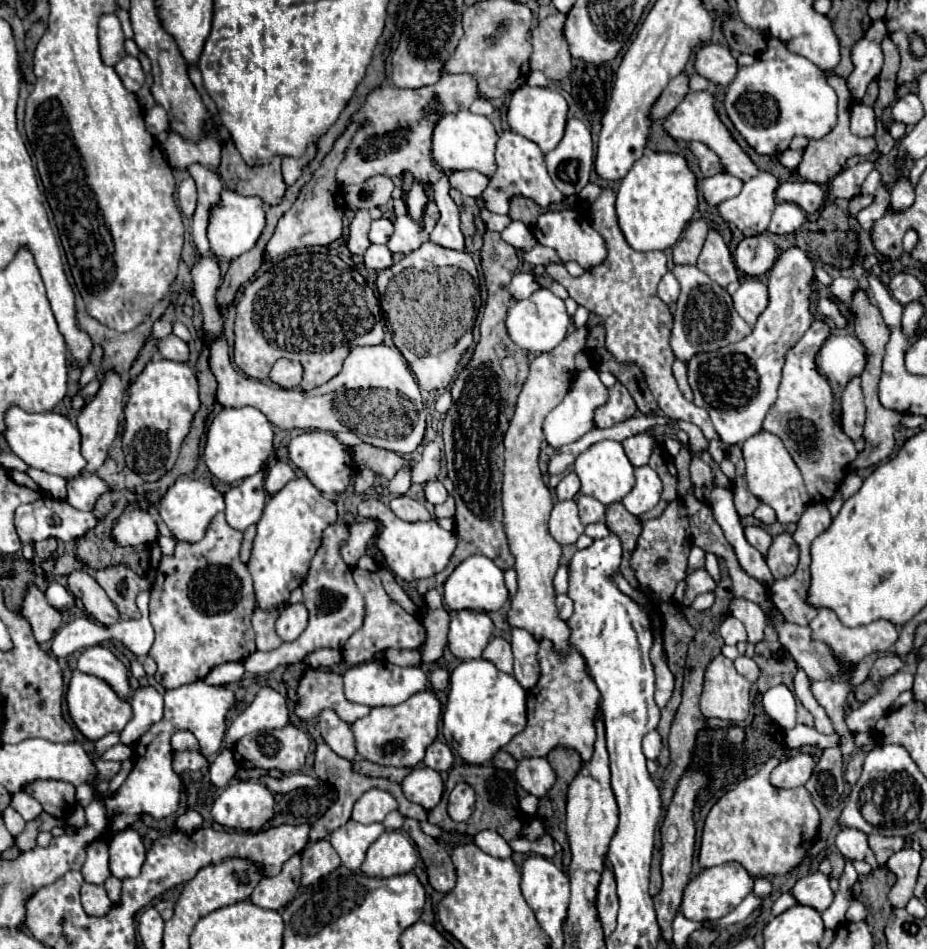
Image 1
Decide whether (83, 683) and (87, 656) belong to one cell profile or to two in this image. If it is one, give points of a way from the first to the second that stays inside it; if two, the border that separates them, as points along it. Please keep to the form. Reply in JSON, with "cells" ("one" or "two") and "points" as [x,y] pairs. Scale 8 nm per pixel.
{"cells":"two","points":[[74,667],[85,674],[92,674],[102,678],[115,689],[115,692],[121,698],[125,699],[131,696]]}

